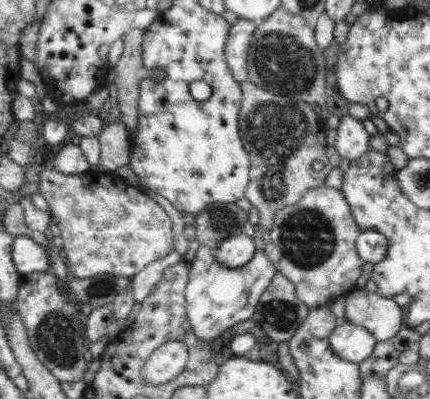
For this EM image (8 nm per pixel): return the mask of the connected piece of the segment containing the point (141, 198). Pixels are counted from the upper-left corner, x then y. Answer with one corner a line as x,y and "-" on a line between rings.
54,168
44,169
39,175
40,194
49,205
49,213
62,230
63,258
70,276
90,279
94,275
135,276
150,263
159,261
174,250
173,224
166,211
152,197
137,186
110,171
89,170
82,174
66,175

